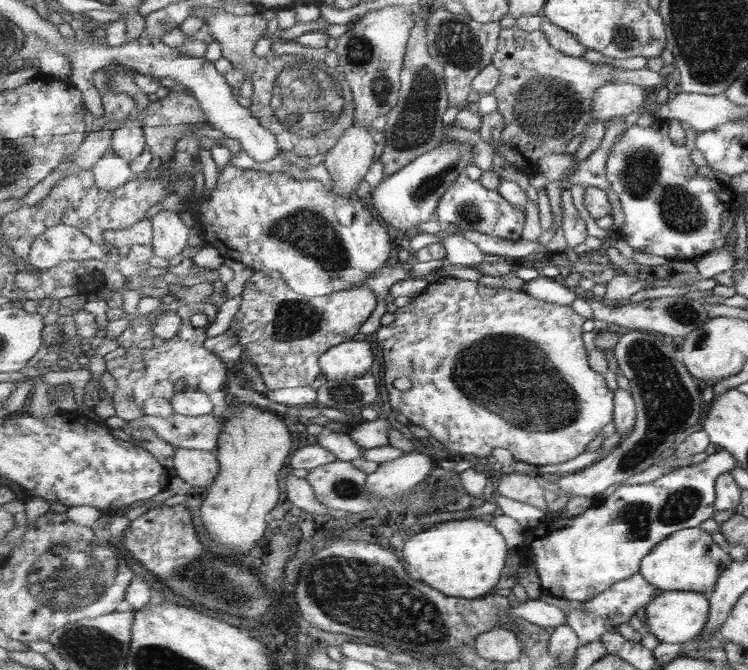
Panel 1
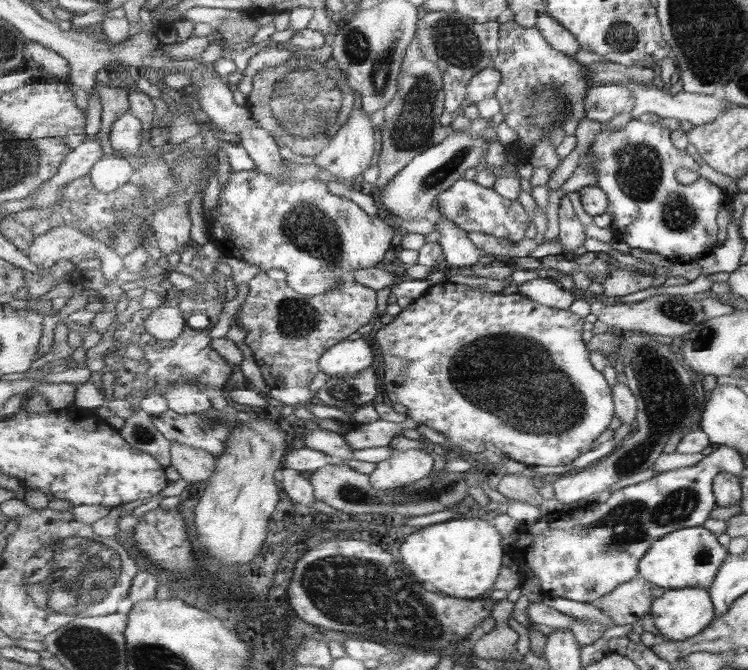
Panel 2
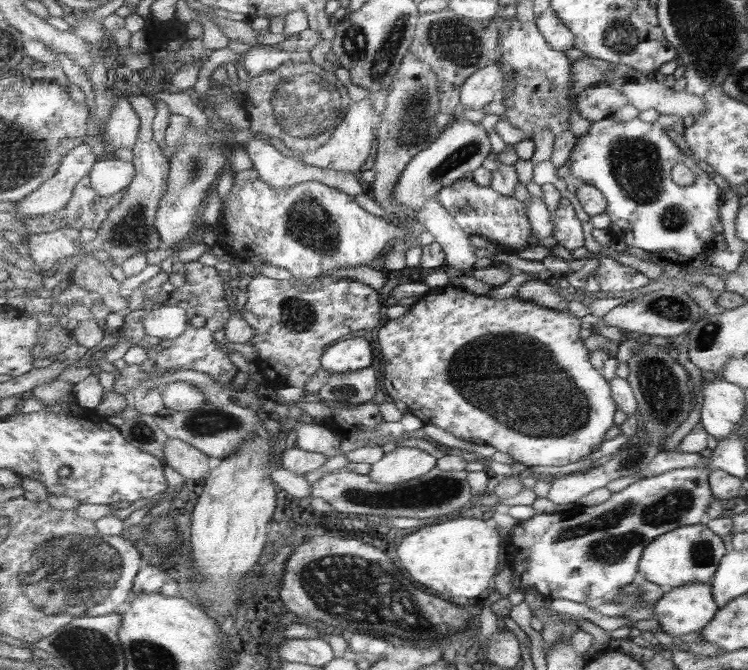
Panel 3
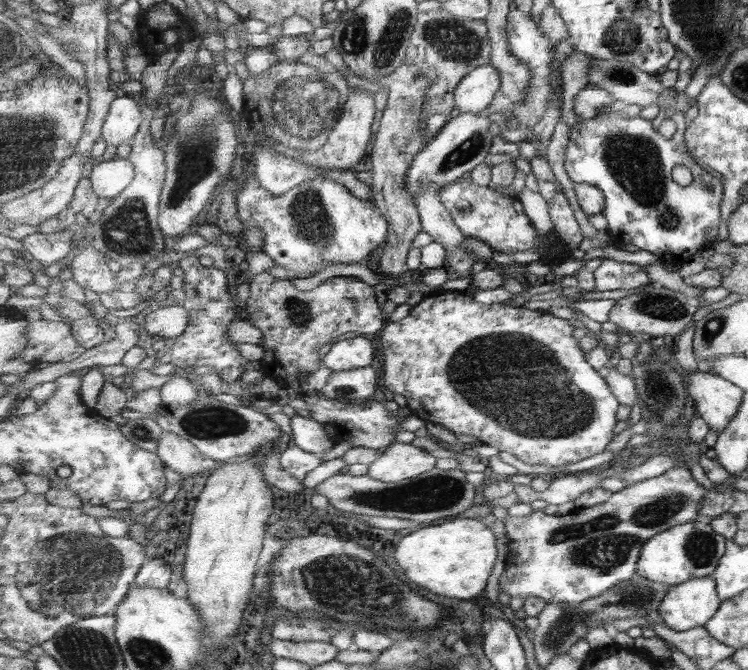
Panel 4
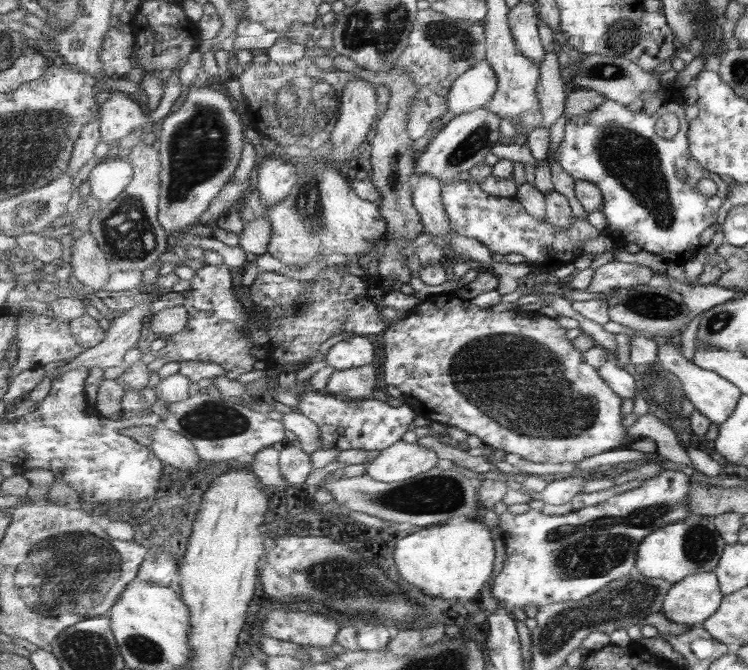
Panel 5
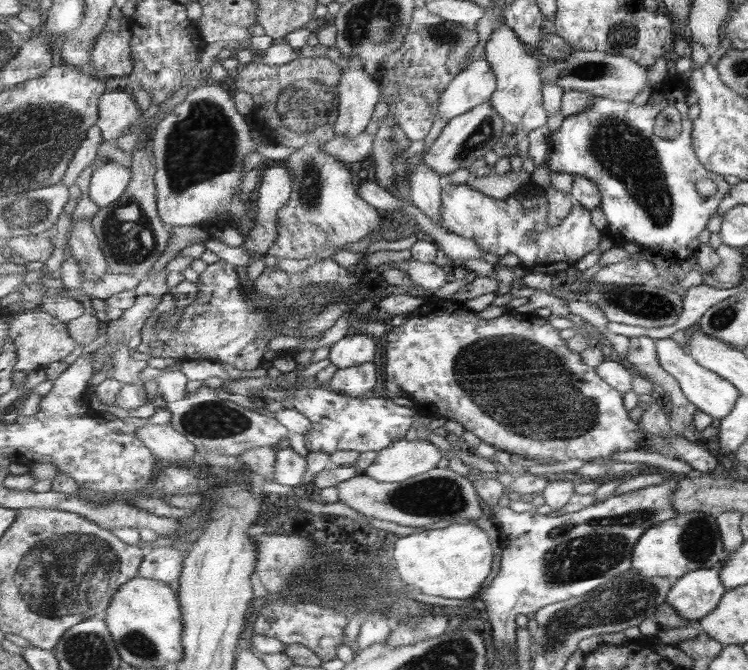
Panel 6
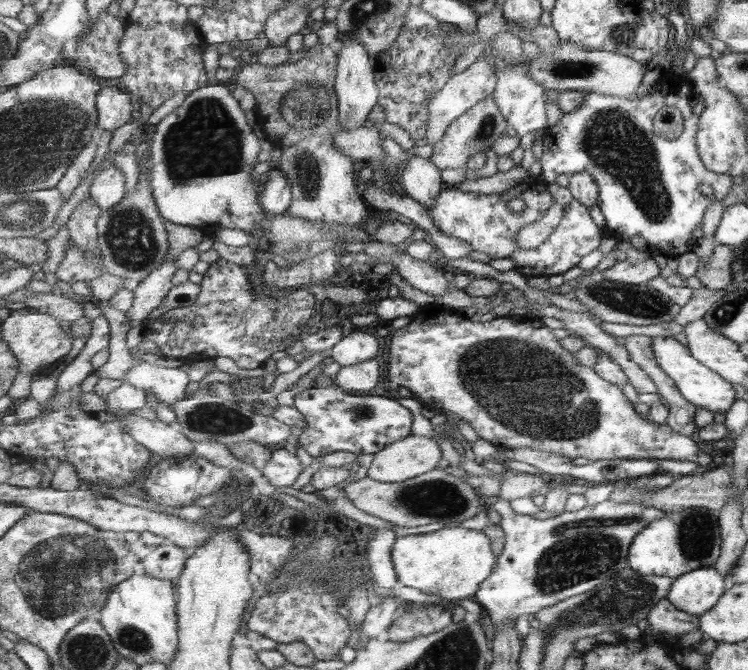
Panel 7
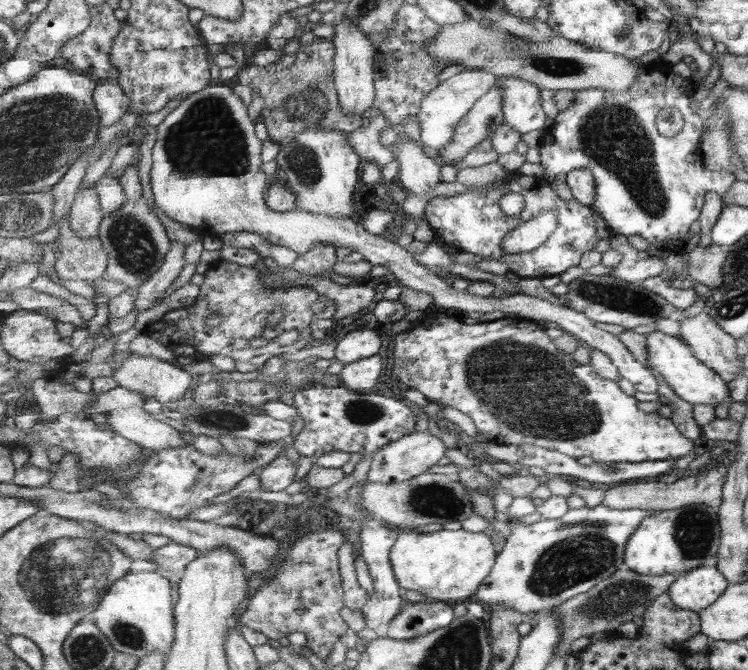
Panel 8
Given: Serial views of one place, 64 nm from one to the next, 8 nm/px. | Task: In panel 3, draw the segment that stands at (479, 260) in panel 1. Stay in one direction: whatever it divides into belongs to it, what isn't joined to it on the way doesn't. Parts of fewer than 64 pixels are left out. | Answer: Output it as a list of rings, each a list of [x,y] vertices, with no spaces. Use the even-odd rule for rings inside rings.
[[[429,198],[420,210],[423,230],[430,233],[446,253],[446,266],[464,271],[474,271],[481,251],[471,242],[469,235],[455,221],[454,215],[435,198]]]

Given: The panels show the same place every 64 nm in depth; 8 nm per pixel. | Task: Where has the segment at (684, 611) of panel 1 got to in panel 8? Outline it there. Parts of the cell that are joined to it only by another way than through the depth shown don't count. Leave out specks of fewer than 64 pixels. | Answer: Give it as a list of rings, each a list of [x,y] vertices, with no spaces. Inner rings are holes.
[[[709,562],[679,574],[669,593],[677,606],[701,612],[717,602],[729,585],[729,579],[721,573],[717,562]]]

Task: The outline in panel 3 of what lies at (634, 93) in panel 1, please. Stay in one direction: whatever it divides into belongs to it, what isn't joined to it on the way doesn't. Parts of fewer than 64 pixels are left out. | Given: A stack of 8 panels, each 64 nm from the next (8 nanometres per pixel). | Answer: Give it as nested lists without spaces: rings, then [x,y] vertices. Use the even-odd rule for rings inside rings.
[[[605,84],[586,88],[577,97],[578,111],[590,122],[603,120],[616,109],[631,104],[631,100],[621,94],[617,88]]]

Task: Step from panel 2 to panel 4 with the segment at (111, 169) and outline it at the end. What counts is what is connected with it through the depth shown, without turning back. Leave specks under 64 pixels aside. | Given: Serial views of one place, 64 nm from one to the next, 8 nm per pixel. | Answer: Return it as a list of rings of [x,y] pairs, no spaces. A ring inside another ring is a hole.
[[[115,157],[95,161],[89,181],[97,196],[113,201],[133,183],[135,177],[135,165],[128,158]]]

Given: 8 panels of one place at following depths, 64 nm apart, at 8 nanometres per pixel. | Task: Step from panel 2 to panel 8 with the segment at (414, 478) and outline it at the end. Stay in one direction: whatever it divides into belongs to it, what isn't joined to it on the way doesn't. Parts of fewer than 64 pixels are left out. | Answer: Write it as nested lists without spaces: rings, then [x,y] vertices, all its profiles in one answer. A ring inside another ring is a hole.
[[[419,432],[408,434],[399,440],[383,447],[379,452],[373,454],[373,458],[368,461],[369,467],[366,478],[370,482],[394,483],[405,482],[424,474],[431,466],[439,464],[439,460],[445,456],[447,444],[441,441],[439,436],[429,432]]]

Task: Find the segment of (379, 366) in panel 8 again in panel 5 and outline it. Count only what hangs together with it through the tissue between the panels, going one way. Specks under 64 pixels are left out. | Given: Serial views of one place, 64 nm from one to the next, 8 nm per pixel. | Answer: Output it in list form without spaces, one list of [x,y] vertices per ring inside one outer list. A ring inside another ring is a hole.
[[[373,364],[335,370],[327,383],[325,392],[347,399],[373,399],[377,388],[377,368]]]

